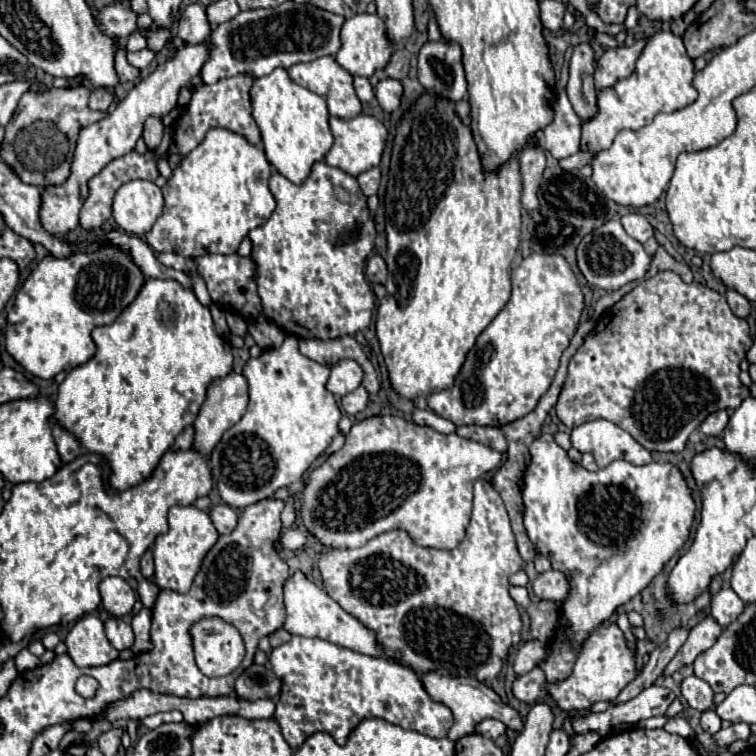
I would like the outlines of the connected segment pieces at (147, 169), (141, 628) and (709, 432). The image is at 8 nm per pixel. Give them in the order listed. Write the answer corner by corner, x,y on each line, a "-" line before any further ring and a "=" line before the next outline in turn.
132,150
132,152
112,160
100,174
90,178
90,182
88,182
90,194
88,194
88,198
86,198
86,202
84,202
82,210
80,210
80,224
82,224
82,228
86,228
86,230
100,228
104,224
104,220
108,220
112,216
112,200
114,200
116,190
122,184
126,184
130,180
136,180
136,178
152,180
154,182
158,176
160,174
158,174
158,168
156,168
156,154
152,150
146,150
144,154
138,154
136,150
=
142,608
138,614
132,616
132,630
134,630
134,646
132,646
132,652
134,654
140,654
144,650
150,650
152,644
150,644
150,616
152,612
148,608
=
718,410
714,414
710,414
702,424
700,424
700,432
706,436
720,436
724,432
728,424
728,414
726,410

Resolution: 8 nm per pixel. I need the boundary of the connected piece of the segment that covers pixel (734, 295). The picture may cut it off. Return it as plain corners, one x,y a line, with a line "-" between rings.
728,288
726,300
728,300
732,312
734,312
738,318
746,318
746,316
750,314
750,302
748,302
742,294
738,294
736,290
730,290
730,288

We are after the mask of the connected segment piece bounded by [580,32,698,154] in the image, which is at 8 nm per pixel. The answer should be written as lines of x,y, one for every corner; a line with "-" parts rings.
672,32
654,34
644,46
636,62
636,70
628,78
618,80
614,86
598,90
596,98
598,110
590,120
582,122
580,150
598,154
612,146
614,136
620,130
638,130
650,124
652,118
660,112
668,114
686,108
698,96
698,92
692,88
692,78
694,78
694,64
686,54
682,38
674,36

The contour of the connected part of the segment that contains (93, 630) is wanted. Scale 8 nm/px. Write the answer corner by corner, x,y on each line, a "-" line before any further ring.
82,616
68,632
64,644
76,666
104,666
118,658
118,650
104,634
102,620
98,616

